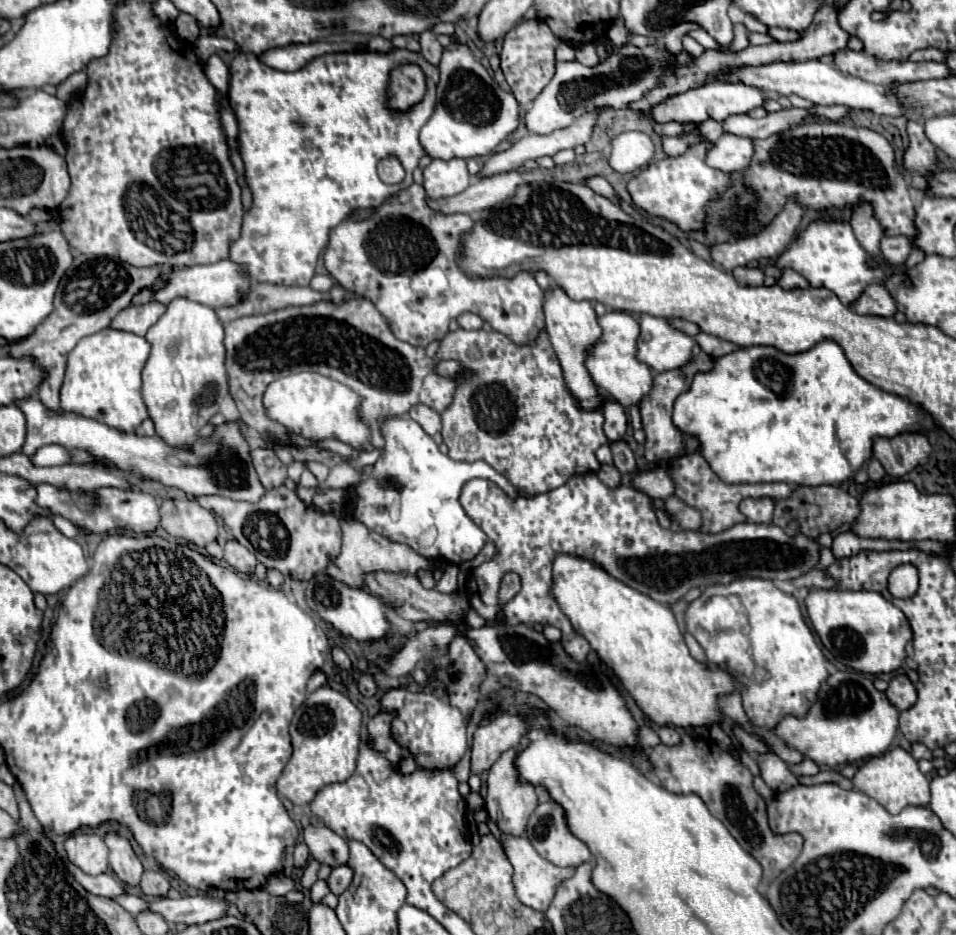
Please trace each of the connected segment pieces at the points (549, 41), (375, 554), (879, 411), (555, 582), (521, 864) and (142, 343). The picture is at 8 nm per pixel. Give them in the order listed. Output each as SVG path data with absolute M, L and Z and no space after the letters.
M542 20L520 22L504 36L504 44L502 44L502 52L500 52L502 72L520 104L532 102L544 90L544 86L552 80L554 64L556 64L556 60L554 60L556 46L558 46L558 40L554 38L552 30Z
M342 520L342 534L344 534L344 542L342 542L342 552L340 556L326 568L326 574L332 576L334 580L344 582L346 586L354 586L354 588L364 588L362 578L366 574L378 572L378 570L386 570L386 572L396 572L396 574L418 574L420 570L428 570L430 562L426 558L422 558L420 554L416 554L410 546L406 544L396 544L386 540L384 536L370 532L364 524L356 522L356 520Z
M822 340L798 354L786 354L772 346L740 348L716 358L708 374L696 374L692 388L680 394L674 404L674 424L688 436L698 436L706 462L730 484L786 482L792 486L820 486L846 482L872 458L874 438L924 432L922 420L928 416L922 406L878 390L858 376L834 340Z
M560 554L554 560L552 568L552 598L558 602L560 610L568 616L570 624L578 634L582 634L590 648L598 654L598 658L612 668L612 672L618 676L622 686L628 690L628 694L634 698L636 706L656 724L668 724L668 726L708 726L722 720L722 714L718 710L716 698L724 692L732 692L738 688L736 680L726 674L720 668L708 670L704 664L696 662L688 646L684 642L684 636L678 630L676 618L672 610L666 604L654 602L650 596L626 586L624 582L618 582L612 578L600 564L588 558L572 556L572 554Z
M502 834L502 836L500 836L500 842L502 842L502 848L504 848L504 852L506 852L508 862L510 862L512 868L514 868L512 882L514 882L518 900L520 900L522 904L534 908L534 910L544 912L544 910L550 906L550 902L552 902L552 898L554 898L554 894L556 894L556 888L558 888L566 878L570 878L576 868L560 868L560 866L554 866L552 862L546 862L546 858L542 858L542 856L534 850L534 846L530 846L530 840L528 840L526 836L514 838L512 834Z
M106 328L82 338L66 358L66 374L60 388L60 408L86 418L98 418L100 422L106 422L122 432L138 428L148 418L140 378L148 354L148 340L124 330Z

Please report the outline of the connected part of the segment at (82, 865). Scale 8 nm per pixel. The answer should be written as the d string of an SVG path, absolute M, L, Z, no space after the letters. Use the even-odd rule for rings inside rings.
M72 834L66 842L68 862L86 874L102 874L108 868L108 848L98 834Z

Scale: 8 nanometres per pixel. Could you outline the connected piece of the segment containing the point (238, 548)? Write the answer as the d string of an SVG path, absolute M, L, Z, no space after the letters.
M228 540L224 544L224 560L236 568L242 574L252 574L254 566L256 566L256 558L254 554L250 554L250 550L246 550L240 542L236 540Z

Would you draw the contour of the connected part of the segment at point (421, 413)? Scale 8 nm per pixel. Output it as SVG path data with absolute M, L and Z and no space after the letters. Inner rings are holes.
M414 404L414 406L410 408L410 418L416 420L416 422L422 426L422 430L424 430L426 434L430 434L430 436L434 436L436 432L440 432L440 428L442 428L442 424L440 424L440 414L438 414L436 410L424 406L424 404Z

